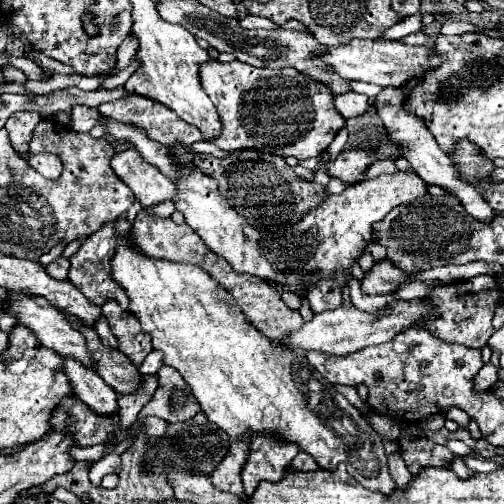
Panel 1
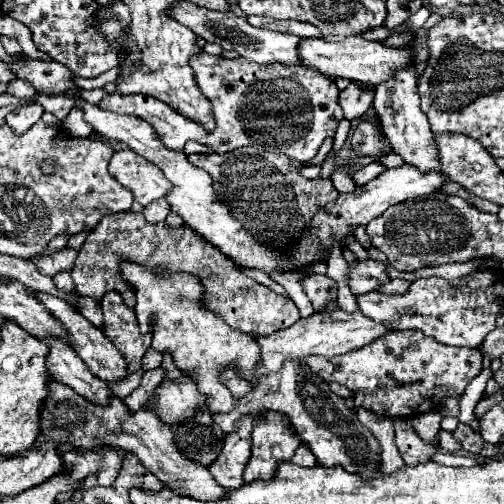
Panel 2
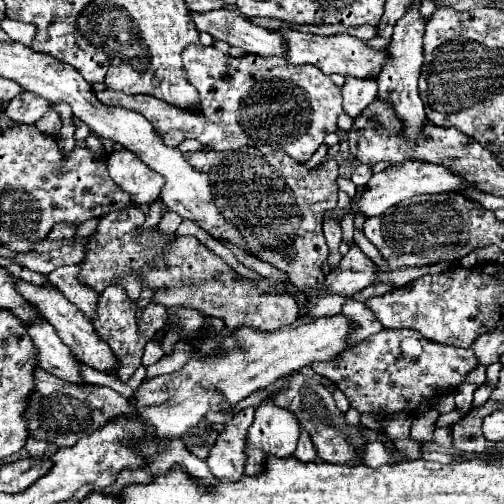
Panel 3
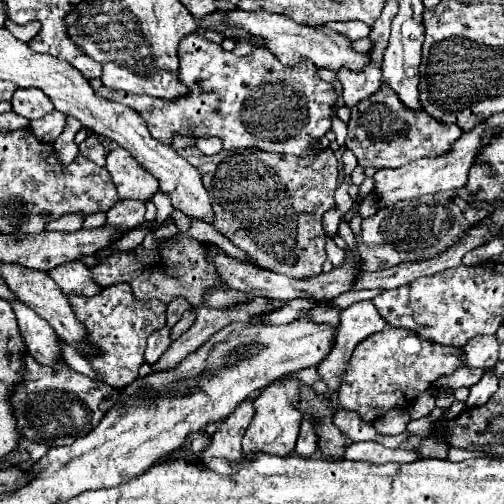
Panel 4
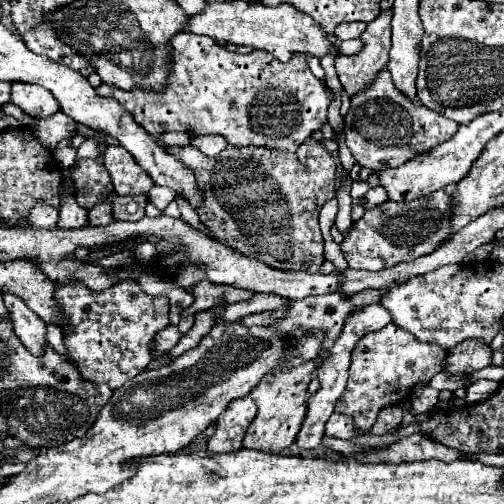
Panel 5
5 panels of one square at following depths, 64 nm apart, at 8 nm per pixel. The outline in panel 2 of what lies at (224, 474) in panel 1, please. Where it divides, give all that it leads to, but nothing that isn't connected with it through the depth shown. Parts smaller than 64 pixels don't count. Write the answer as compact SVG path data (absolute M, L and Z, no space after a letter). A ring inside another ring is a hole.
M242 416L236 420L236 430L224 436L222 452L210 464L210 472L222 488L238 488L242 484L242 472L250 458L252 422L252 416Z

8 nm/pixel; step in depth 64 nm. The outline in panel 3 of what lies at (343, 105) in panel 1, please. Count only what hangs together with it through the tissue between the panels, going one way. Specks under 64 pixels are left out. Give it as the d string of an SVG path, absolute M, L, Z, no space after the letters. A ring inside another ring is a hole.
M346 76L346 82L342 86L342 98L344 98L344 112L354 118L366 108L378 94L378 84L374 76L368 78L352 78Z

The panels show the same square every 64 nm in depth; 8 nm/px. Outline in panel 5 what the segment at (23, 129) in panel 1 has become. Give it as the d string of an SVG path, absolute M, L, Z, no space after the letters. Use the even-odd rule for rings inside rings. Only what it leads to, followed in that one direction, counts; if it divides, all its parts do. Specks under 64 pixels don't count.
M12 82L10 86L12 86L12 102L34 118L48 118L60 110L56 98L46 88L24 82Z

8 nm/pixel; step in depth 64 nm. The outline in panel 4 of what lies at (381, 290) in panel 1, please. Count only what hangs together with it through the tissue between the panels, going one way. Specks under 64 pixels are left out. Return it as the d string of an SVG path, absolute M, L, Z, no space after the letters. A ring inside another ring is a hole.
M204 244L204 252L208 256L208 262L216 266L216 272L220 276L220 280L224 280L226 286L234 288L234 290L242 290L246 292L250 298L254 296L266 296L272 300L290 300L290 298L310 298L310 300L334 300L336 296L340 296L342 292L350 290L354 276L360 272L358 264L352 264L352 258L346 258L342 266L332 268L328 274L318 274L312 278L288 278L284 274L254 266L250 262L238 260L230 254L226 254L222 248L218 248L216 244Z

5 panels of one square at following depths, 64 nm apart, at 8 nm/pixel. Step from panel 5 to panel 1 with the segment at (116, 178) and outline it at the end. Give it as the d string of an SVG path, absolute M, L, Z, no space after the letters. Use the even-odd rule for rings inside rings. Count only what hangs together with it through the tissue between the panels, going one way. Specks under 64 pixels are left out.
M134 148L114 154L112 170L134 192L136 200L144 208L170 200L176 194L176 186L162 176L156 166L148 164Z

